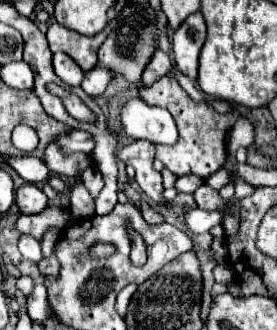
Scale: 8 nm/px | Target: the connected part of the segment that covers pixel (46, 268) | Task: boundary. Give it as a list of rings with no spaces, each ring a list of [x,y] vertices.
[[[51,254],[51,258],[45,258],[39,262],[39,272],[43,276],[57,276],[59,274],[59,262],[57,262],[55,254]]]

